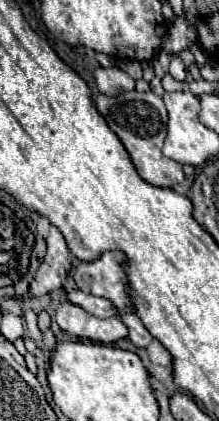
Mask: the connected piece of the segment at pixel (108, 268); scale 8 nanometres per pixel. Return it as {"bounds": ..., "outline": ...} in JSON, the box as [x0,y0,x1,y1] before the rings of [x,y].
{"bounds":[74,252,130,314],"outline":[[[106,252],[94,262],[80,262],[74,270],[74,282],[80,290],[94,296],[108,298],[118,314],[130,308],[130,296],[126,292],[126,270],[122,266],[120,252]]]}

